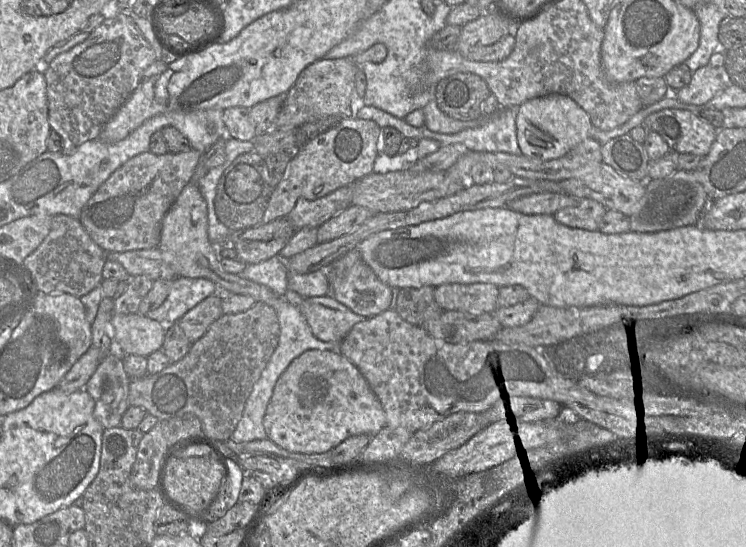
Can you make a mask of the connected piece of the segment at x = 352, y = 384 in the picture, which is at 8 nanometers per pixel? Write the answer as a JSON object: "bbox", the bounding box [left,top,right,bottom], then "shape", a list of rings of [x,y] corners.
{"bbox":[263,350,386,454],"shape":[[[307,350],[295,358],[277,380],[263,426],[267,439],[281,448],[296,453],[319,454],[332,450],[351,436],[365,434],[373,437],[386,427],[386,414],[359,369],[342,353]]]}

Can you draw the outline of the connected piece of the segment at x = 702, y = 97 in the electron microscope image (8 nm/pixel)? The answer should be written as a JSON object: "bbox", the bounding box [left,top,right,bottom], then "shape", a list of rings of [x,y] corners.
{"bbox":[671,64,728,106],"shape":[[[710,64],[693,72],[688,85],[677,91],[671,91],[679,101],[685,104],[703,106],[728,86],[725,68]]]}

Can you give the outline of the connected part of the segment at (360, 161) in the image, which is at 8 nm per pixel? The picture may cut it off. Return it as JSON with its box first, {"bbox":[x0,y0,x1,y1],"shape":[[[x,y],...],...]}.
{"bbox":[261,119,381,223],"shape":[[[342,119],[334,127],[310,140],[289,161],[286,176],[273,189],[261,223],[286,217],[299,199],[316,200],[335,190],[355,184],[374,172],[379,156],[377,142],[381,127],[372,120]]]}

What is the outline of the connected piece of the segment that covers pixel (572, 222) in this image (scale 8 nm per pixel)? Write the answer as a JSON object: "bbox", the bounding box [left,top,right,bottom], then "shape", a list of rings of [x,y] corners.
{"bbox":[553,198,607,231],"shape":[[[585,198],[574,207],[557,211],[553,217],[559,223],[571,228],[600,231],[599,224],[607,210],[601,203]]]}

